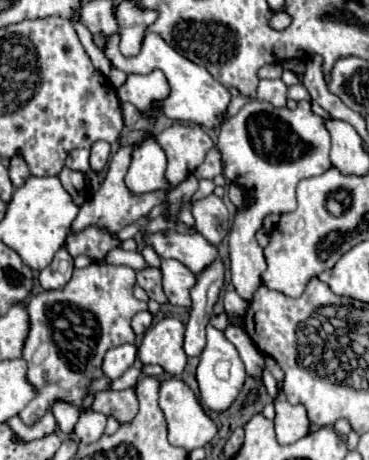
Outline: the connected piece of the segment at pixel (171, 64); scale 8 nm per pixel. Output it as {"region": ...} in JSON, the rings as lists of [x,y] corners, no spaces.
{"region":[[[115,32],[113,36],[105,38],[105,48],[103,48],[105,58],[111,62],[111,66],[115,66],[117,70],[123,70],[125,74],[149,74],[155,68],[161,70],[169,82],[169,96],[165,100],[157,100],[153,102],[153,108],[157,108],[161,114],[165,114],[171,120],[179,120],[179,122],[195,122],[195,124],[203,124],[207,128],[215,128],[221,126],[223,122],[223,114],[225,108],[231,100],[231,94],[225,86],[221,86],[205,68],[193,64],[191,60],[187,60],[185,56],[181,56],[179,52],[175,52],[161,36],[157,36],[155,32],[145,32],[143,44],[141,44],[141,52],[137,56],[125,58],[119,52],[119,32]]]}

